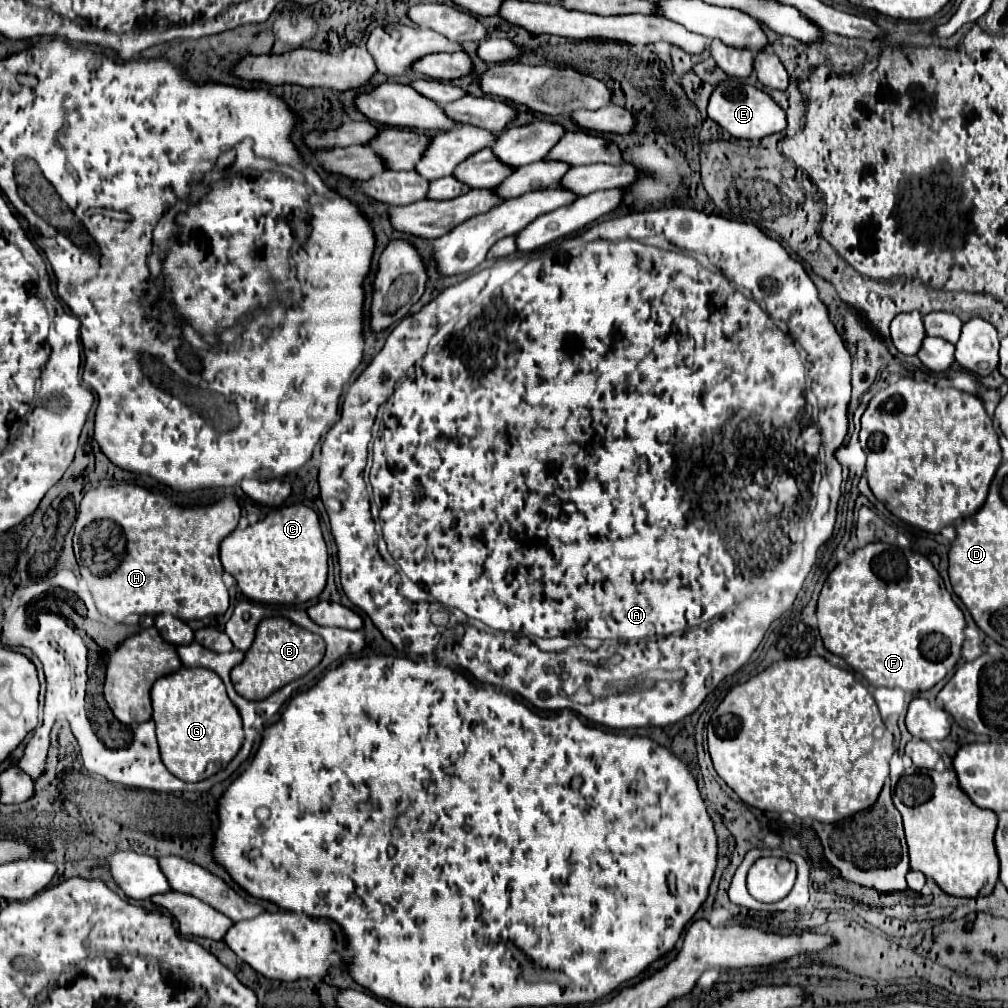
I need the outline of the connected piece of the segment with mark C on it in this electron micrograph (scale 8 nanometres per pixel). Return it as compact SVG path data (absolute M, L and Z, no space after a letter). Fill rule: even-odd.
M294 504L294 506L282 506L270 510L254 526L246 523L246 519L247 511L242 510L236 530L228 534L228 538L224 538L220 544L222 566L226 572L230 572L236 578L242 594L260 604L288 604L288 606L298 606L320 596L326 586L328 554L316 512L304 504Z

